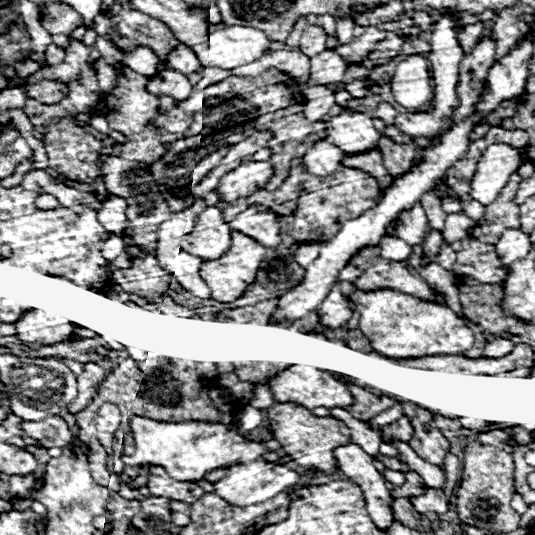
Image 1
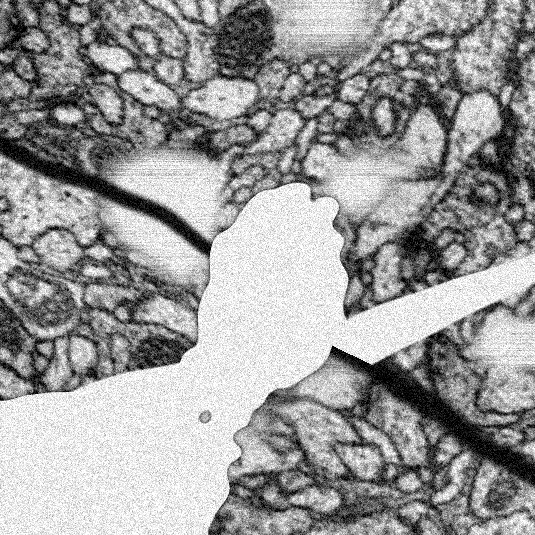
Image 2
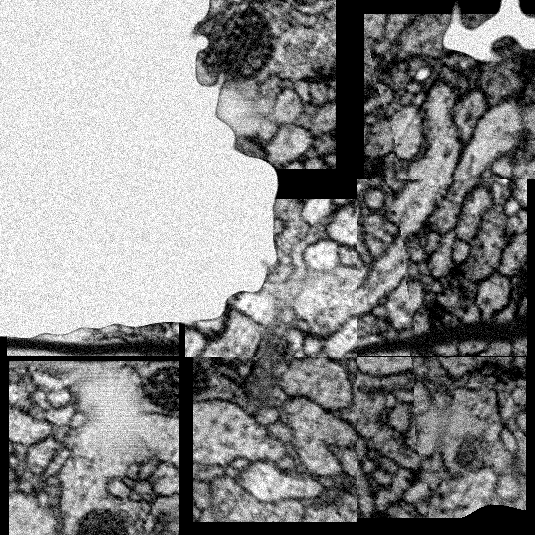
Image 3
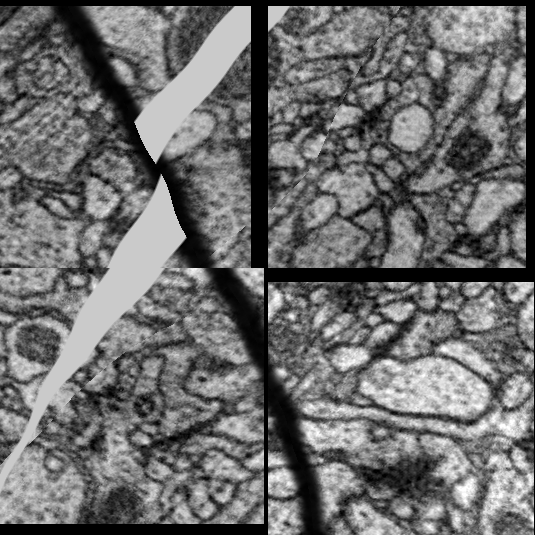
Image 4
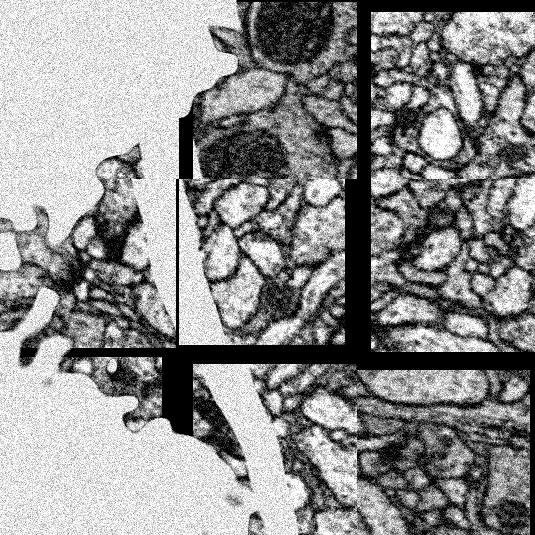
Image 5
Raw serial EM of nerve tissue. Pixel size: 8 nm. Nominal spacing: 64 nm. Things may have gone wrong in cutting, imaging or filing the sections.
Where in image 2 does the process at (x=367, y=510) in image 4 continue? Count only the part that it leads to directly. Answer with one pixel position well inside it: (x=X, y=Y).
(x=365, y=462)

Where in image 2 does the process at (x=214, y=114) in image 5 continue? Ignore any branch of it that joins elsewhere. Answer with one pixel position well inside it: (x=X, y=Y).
(x=223, y=99)

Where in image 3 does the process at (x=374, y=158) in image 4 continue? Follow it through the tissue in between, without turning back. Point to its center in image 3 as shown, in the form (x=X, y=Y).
(x=374, y=199)

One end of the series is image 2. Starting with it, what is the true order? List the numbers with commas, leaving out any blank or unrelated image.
2, 3, 1, 5, 4

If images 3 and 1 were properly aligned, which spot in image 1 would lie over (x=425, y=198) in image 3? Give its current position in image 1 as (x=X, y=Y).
(x=443, y=160)

